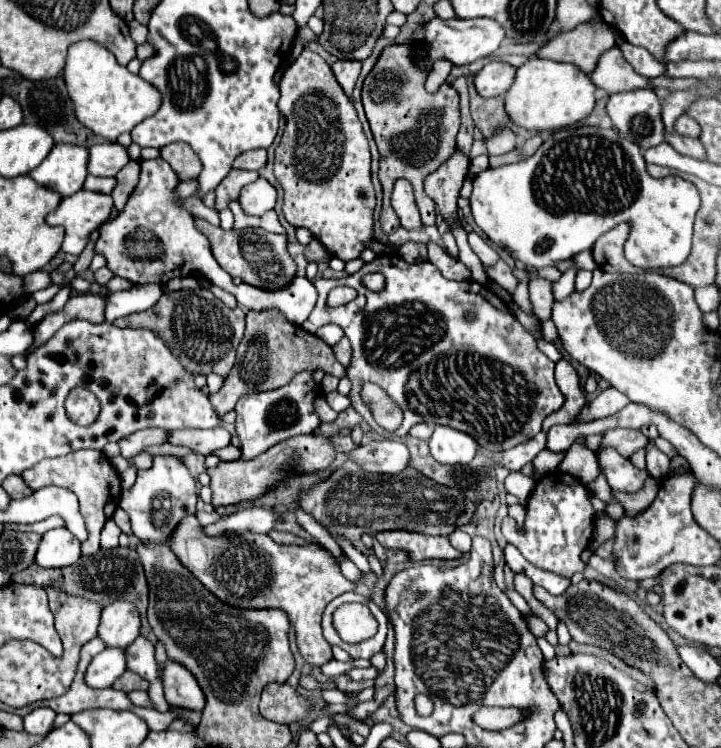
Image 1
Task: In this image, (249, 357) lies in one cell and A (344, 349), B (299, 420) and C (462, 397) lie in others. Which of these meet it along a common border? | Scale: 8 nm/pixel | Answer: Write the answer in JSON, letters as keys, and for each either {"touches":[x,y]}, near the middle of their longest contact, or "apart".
{"A":{"touches":[337,359]},"B":{"touches":[273,388]},"C":{"touches":[307,331]}}

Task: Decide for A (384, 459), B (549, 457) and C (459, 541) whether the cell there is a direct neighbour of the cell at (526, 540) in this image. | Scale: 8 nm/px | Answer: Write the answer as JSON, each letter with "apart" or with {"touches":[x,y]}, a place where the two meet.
{"A":"apart","B":{"touches":[547,473]},"C":"apart"}

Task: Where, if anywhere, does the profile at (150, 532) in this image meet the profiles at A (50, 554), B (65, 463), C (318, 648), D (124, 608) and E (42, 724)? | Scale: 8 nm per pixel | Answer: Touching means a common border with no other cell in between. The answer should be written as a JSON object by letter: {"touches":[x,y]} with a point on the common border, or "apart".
{"A":"apart","B":{"touches":[119,498]},"C":{"touches":[178,525]},"D":"apart","E":"apart"}

